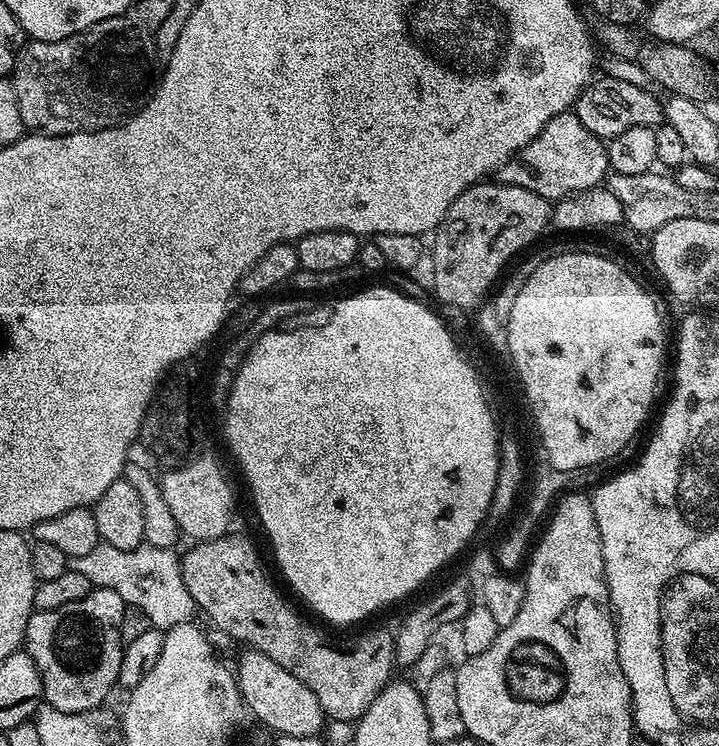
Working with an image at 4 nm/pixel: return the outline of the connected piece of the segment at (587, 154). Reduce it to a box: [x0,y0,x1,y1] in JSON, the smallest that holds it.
[498,111,609,202]

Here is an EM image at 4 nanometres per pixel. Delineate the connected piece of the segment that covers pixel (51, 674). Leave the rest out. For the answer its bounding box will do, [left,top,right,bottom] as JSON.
[23,587,126,712]

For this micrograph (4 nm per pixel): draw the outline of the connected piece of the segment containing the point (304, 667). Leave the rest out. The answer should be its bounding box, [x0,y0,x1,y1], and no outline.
[180,534,396,722]

